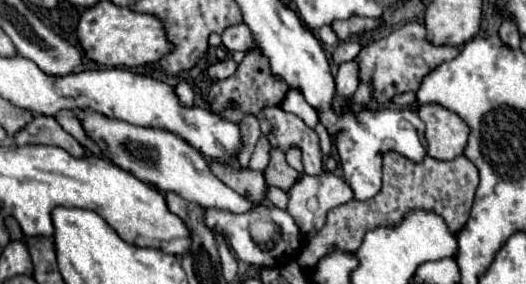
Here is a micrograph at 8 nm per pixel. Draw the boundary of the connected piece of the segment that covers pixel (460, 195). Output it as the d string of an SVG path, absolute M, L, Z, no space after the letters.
M393 150L385 152L383 154L383 188L381 188L381 192L365 202L351 200L347 204L333 208L327 214L325 226L303 246L297 262L299 262L299 266L313 268L319 262L319 258L323 258L333 248L339 248L345 252L355 252L367 230L377 228L377 226L393 226L413 208L437 212L447 222L449 230L453 234L457 234L469 220L477 184L479 184L479 172L477 172L475 164L469 162L465 156L457 156L449 162L441 162L441 160L427 156L421 164L413 164L399 152L393 152Z

